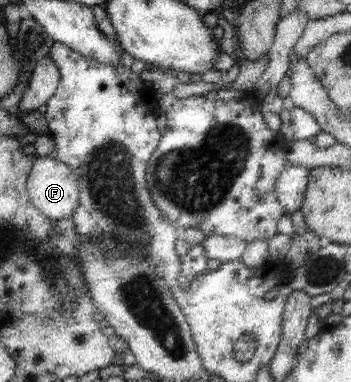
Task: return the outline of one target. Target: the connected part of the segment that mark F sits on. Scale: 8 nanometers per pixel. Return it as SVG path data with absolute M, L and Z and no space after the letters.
M34 157L31 171L27 178L27 193L31 203L50 220L73 219L79 203L78 177L67 164L48 157Z

